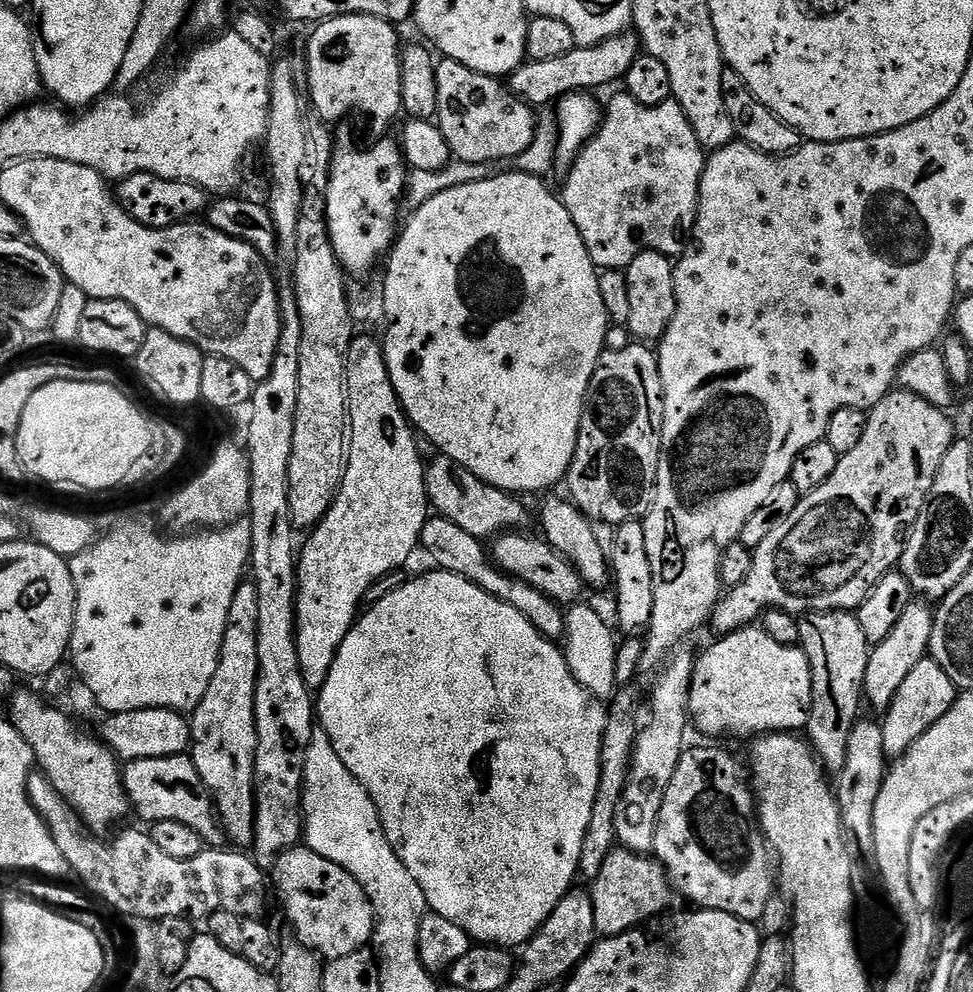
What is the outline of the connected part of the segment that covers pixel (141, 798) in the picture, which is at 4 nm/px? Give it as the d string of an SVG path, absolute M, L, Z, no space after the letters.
M191 755L146 758L125 763L122 768L122 779L134 812L145 816L148 822L157 820L182 822L205 838L211 838L218 832L214 801L196 773Z

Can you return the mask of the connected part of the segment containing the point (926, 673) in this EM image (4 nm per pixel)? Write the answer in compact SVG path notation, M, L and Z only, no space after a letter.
M925 658L922 662L918 662L918 666L914 666L914 670L910 670L906 682L902 682L898 694L894 694L892 705L889 706L887 712L883 713L882 742L884 743L885 757L903 758L907 756L908 750L914 746L914 742L918 738L922 738L922 734L926 734L926 730L930 730L930 726L937 724L950 711L954 706L957 695L956 683L950 678L950 674L946 674L946 670L942 670L942 666L938 666L936 660Z

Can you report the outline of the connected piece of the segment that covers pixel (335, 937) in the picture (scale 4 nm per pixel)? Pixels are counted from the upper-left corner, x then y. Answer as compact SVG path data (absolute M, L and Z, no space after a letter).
M297 846L276 857L274 865L276 884L280 887L280 900L284 903L284 912L292 923L294 938L325 961L332 961L367 949L374 931L374 913L368 896L362 886L342 866L322 858L307 846Z

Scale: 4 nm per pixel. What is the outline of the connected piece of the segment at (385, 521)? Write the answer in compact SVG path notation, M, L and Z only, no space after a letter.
M353 335L350 350L346 354L346 382L348 383L348 463L344 466L344 477L340 491L332 508L311 529L308 541L303 541L298 552L296 566L296 645L298 666L306 686L319 690L334 666L334 658L358 619L360 604L374 582L391 572L401 571L412 551L420 548L420 535L430 519L430 505L424 474L425 457L420 457L417 437L408 423L404 407L396 396L390 382L390 374L384 357L384 345L372 336Z

